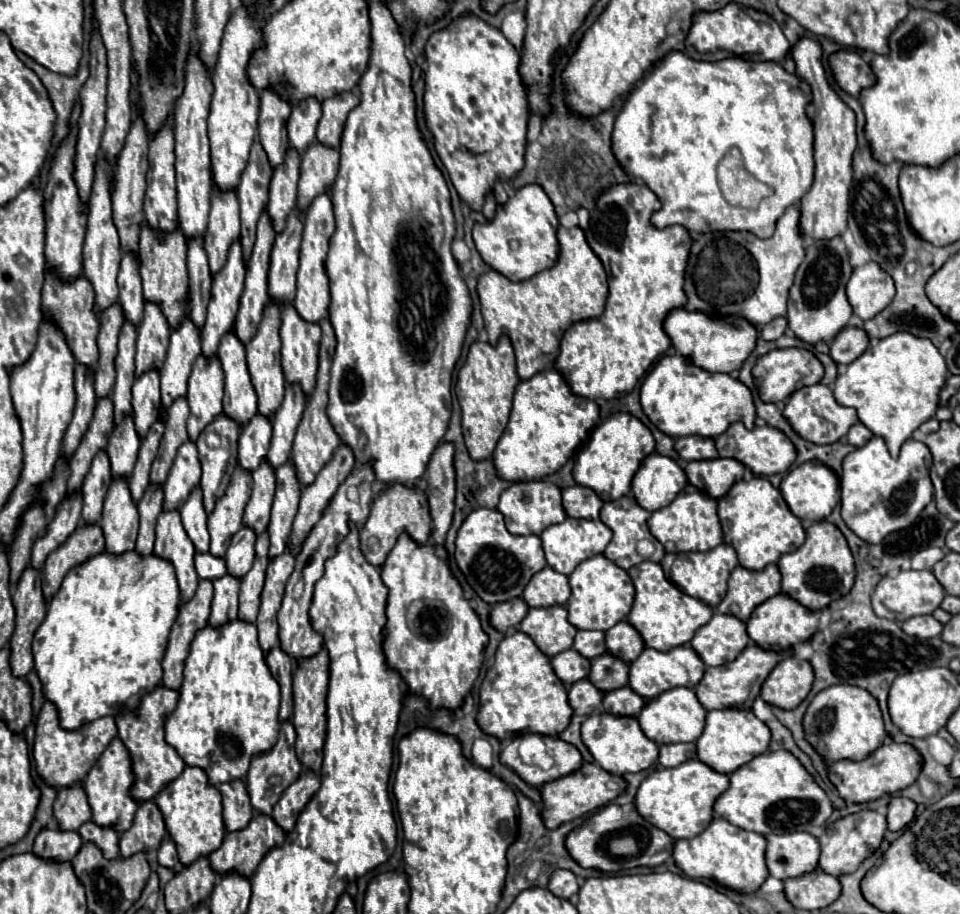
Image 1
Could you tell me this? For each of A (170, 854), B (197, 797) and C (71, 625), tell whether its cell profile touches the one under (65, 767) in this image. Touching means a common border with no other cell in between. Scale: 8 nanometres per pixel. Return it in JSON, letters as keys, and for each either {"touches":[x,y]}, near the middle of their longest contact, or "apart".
{"A":"apart","B":"apart","C":{"touches":[77,728]}}

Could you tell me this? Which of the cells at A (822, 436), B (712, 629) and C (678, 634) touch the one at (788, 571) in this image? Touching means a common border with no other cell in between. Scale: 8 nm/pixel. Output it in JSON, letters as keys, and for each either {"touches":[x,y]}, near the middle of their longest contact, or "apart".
{"A":"apart","B":"apart","C":"apart"}

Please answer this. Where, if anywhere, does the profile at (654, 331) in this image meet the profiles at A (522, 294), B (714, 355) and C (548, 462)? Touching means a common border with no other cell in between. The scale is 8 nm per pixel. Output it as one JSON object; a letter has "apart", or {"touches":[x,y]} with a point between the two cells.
{"A":{"touches":[572,324]},"B":{"touches":[664,329]},"C":{"touches":[570,387]}}

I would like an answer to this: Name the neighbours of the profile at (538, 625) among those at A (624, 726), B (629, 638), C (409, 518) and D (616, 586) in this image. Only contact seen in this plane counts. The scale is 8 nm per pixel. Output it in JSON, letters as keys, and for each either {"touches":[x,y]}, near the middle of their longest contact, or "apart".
{"A":"apart","B":"apart","C":"apart","D":{"touches":[568,619]}}

